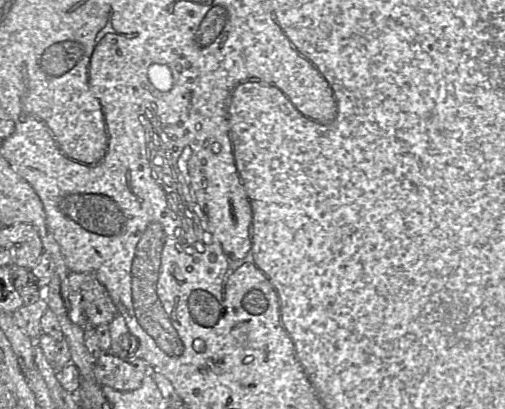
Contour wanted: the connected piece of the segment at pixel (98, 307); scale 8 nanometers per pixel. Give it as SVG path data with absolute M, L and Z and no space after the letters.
M72 272L66 276L70 318L83 328L107 325L117 316L117 308L105 286L90 272Z

